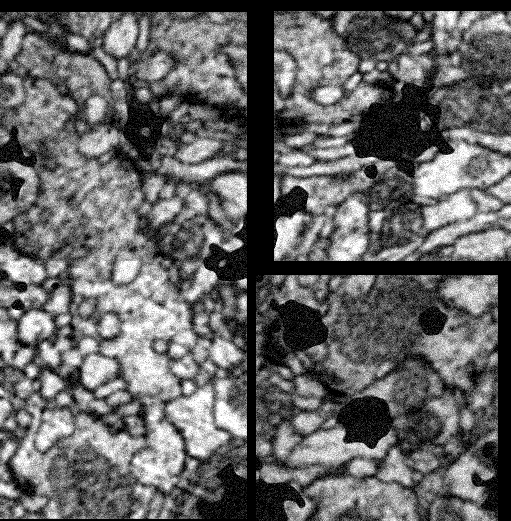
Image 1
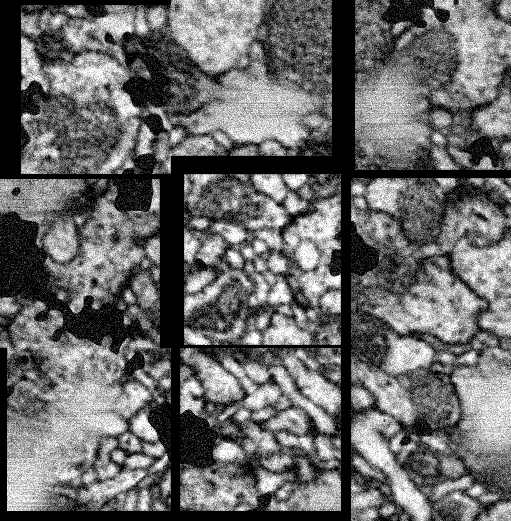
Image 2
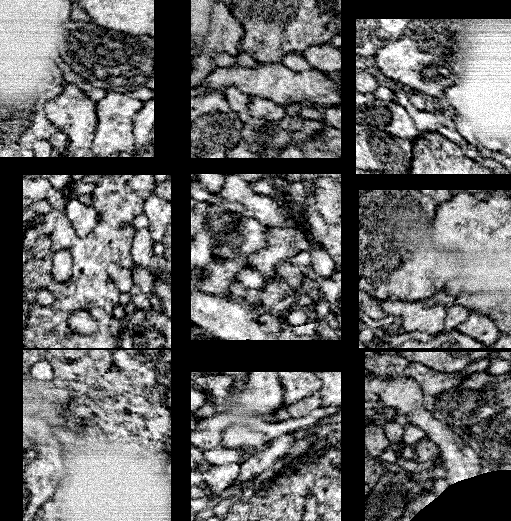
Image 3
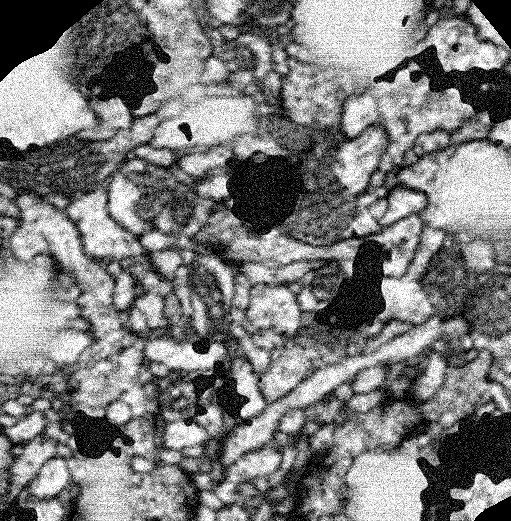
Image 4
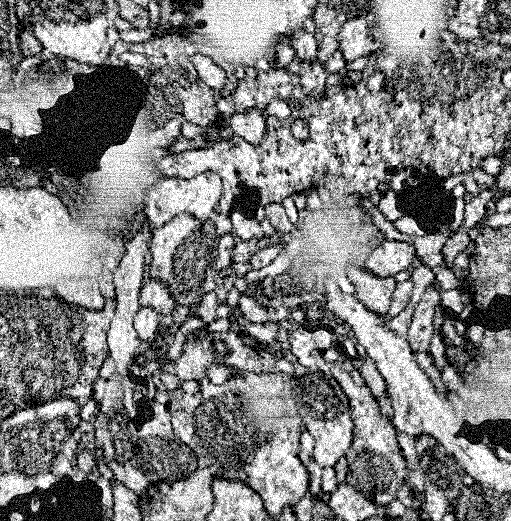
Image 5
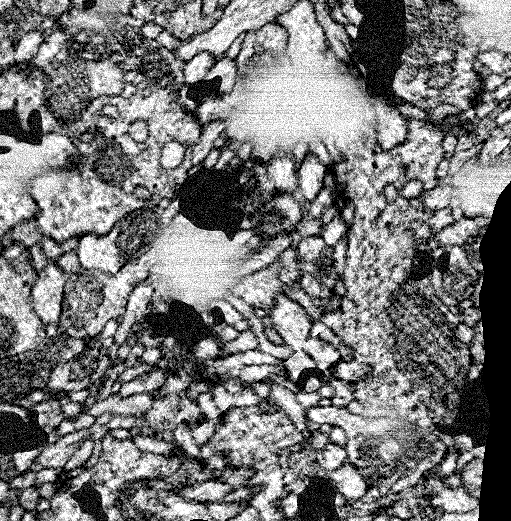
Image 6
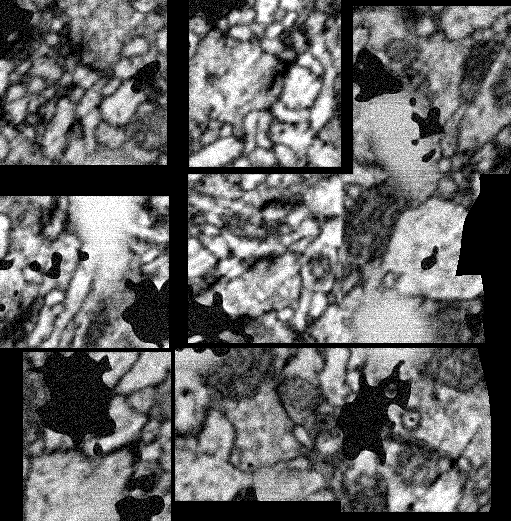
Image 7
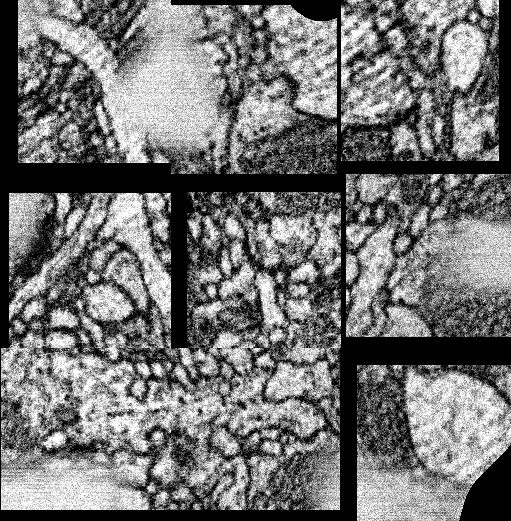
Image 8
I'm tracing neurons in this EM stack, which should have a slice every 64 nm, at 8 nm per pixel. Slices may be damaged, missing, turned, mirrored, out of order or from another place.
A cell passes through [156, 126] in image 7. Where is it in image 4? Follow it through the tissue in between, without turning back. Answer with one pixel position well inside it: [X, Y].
[180, 396]

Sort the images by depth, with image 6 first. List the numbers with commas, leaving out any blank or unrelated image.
6, 2, 5, 8, 3, 1, 4, 7

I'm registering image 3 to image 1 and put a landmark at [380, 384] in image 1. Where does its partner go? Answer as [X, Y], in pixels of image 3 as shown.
[366, 166]

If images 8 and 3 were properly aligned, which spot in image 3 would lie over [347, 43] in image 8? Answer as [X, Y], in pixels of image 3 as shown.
[497, 208]

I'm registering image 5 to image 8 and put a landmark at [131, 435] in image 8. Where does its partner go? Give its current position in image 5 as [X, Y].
[320, 121]

